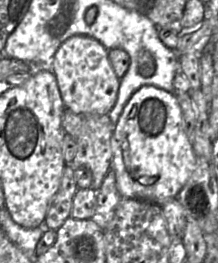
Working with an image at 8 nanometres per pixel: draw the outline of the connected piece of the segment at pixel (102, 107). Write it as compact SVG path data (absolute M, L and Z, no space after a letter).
M75 35L64 41L50 65L65 107L76 115L108 115L117 101L120 86L109 61L108 50L97 40Z

